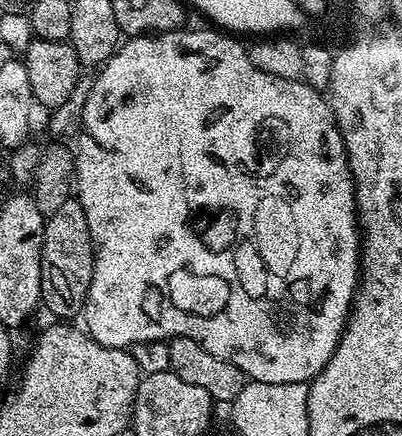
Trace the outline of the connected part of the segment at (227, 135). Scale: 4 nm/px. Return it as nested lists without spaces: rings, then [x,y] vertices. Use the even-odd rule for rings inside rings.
[[[184,28],[184,29],[182,29],[182,30],[170,30],[170,31],[169,31],[169,32],[165,32],[165,33],[164,33],[164,34],[153,34],[153,35],[150,35],[150,36],[131,36],[131,37],[128,37],[128,38],[127,38],[127,39],[126,39],[126,41],[124,41],[124,42],[123,42],[123,43],[122,43],[122,45],[120,45],[120,47],[119,47],[119,49],[118,49],[118,50],[116,50],[116,51],[115,51],[115,53],[114,53],[114,54],[112,54],[112,55],[111,55],[111,59],[109,59],[109,61],[108,61],[108,62],[105,62],[105,63],[103,63],[103,65],[102,65],[102,67],[101,67],[101,69],[100,69],[100,70],[99,70],[99,71],[98,71],[98,73],[96,73],[96,74],[99,74],[99,73],[100,73],[100,74],[99,74],[99,75],[97,75],[97,76],[96,76],[96,75],[94,75],[94,78],[93,78],[93,81],[92,81],[92,84],[91,84],[91,91],[90,91],[90,92],[89,92],[89,100],[85,100],[85,108],[84,108],[84,109],[83,109],[83,117],[82,117],[82,119],[81,119],[81,130],[82,130],[82,126],[83,126],[83,135],[81,135],[81,136],[80,136],[80,138],[79,138],[79,146],[78,146],[78,145],[77,145],[77,153],[76,153],[76,155],[75,155],[75,184],[74,184],[74,187],[73,187],[73,190],[74,190],[74,193],[75,193],[75,194],[76,194],[76,195],[77,195],[77,197],[78,197],[78,200],[79,200],[79,203],[80,203],[80,204],[81,204],[81,208],[85,208],[85,220],[86,220],[86,222],[87,222],[87,223],[89,223],[89,236],[90,236],[90,237],[91,237],[91,239],[92,239],[92,240],[93,240],[93,248],[94,248],[94,249],[95,249],[95,263],[94,263],[94,264],[93,264],[93,284],[89,284],[89,296],[88,296],[88,297],[87,297],[87,305],[86,305],[86,307],[85,307],[85,319],[86,319],[86,318],[87,318],[87,323],[85,323],[85,329],[86,329],[86,331],[87,331],[87,333],[88,333],[88,334],[90,334],[90,335],[91,335],[91,337],[92,337],[92,338],[95,338],[95,339],[97,339],[97,341],[98,341],[98,342],[100,342],[100,343],[101,343],[101,344],[105,344],[105,345],[106,345],[106,346],[117,346],[117,347],[120,347],[120,348],[135,348],[135,347],[131,347],[131,346],[135,346],[135,345],[137,345],[137,344],[138,344],[138,342],[163,342],[163,341],[164,341],[164,342],[163,342],[163,343],[166,343],[166,342],[167,342],[167,341],[168,341],[168,340],[170,340],[170,339],[172,339],[172,338],[192,338],[192,339],[193,339],[193,340],[197,340],[197,344],[201,344],[201,348],[205,348],[205,352],[213,352],[213,356],[221,356],[221,360],[229,360],[229,364],[237,364],[237,368],[241,368],[241,372],[242,372],[242,373],[243,373],[243,374],[245,374],[245,375],[247,375],[247,377],[248,377],[248,379],[250,379],[250,381],[252,381],[252,382],[264,382],[264,383],[265,383],[265,384],[293,384],[293,383],[294,383],[294,382],[306,382],[306,383],[310,383],[310,381],[311,381],[311,379],[313,379],[313,378],[315,378],[315,377],[317,377],[317,376],[318,376],[318,374],[319,374],[319,373],[320,373],[320,372],[322,372],[322,370],[323,370],[323,369],[324,369],[324,368],[325,368],[325,364],[329,364],[329,360],[330,360],[330,359],[331,359],[331,357],[332,357],[332,356],[333,356],[333,352],[334,352],[334,351],[335,351],[335,349],[336,349],[336,348],[337,348],[337,344],[338,344],[338,343],[339,343],[339,337],[341,337],[341,335],[343,335],[343,327],[344,327],[344,326],[346,326],[346,324],[347,324],[347,316],[348,316],[348,314],[350,314],[350,312],[351,312],[351,304],[352,304],[352,302],[354,302],[354,300],[355,300],[355,292],[356,292],[356,290],[358,290],[358,288],[359,288],[359,271],[360,271],[360,268],[359,268],[359,252],[360,252],[360,249],[361,249],[361,231],[360,231],[360,229],[359,229],[359,211],[358,211],[358,210],[356,210],[356,209],[355,209],[355,182],[354,182],[354,181],[353,181],[353,179],[352,179],[352,178],[351,178],[351,168],[350,168],[350,166],[349,166],[349,160],[348,160],[348,159],[347,159],[347,152],[346,152],[346,146],[345,146],[345,144],[344,144],[344,143],[343,143],[343,137],[342,137],[342,136],[341,136],[341,132],[340,132],[340,131],[339,131],[339,125],[338,125],[338,124],[336,124],[336,122],[335,122],[335,113],[333,113],[333,112],[332,112],[332,110],[331,110],[331,104],[330,104],[330,101],[328,101],[328,99],[327,99],[327,98],[326,98],[326,97],[324,97],[324,95],[323,95],[323,94],[322,94],[322,93],[320,93],[320,91],[318,91],[318,90],[316,90],[316,89],[315,89],[315,88],[313,88],[313,87],[311,87],[311,86],[310,86],[310,84],[308,84],[308,83],[307,83],[307,82],[305,82],[305,81],[304,81],[304,80],[281,80],[281,76],[269,76],[269,72],[261,72],[261,71],[260,71],[260,70],[258,70],[258,69],[257,69],[257,68],[253,68],[253,60],[249,60],[249,56],[248,56],[248,55],[247,55],[247,46],[246,46],[246,45],[244,45],[244,43],[242,43],[242,44],[241,44],[241,43],[239,43],[239,42],[238,42],[238,40],[239,40],[239,41],[240,41],[240,39],[239,39],[239,38],[238,38],[238,37],[235,37],[235,36],[232,36],[232,35],[231,35],[231,34],[230,34],[230,33],[227,33],[227,32],[220,32],[220,31],[219,31],[219,30],[218,30],[218,29],[215,29],[215,28],[204,28],[204,29],[202,29],[202,30],[197,30],[197,31],[191,31],[191,30],[189,30],[189,29],[188,29],[188,28]]]

